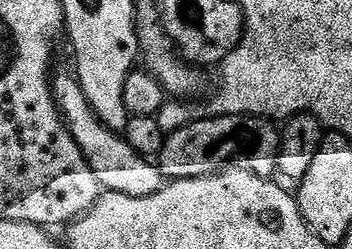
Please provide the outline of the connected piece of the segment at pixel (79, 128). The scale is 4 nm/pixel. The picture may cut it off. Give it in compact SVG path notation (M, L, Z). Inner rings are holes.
M76 73L61 74L52 79L53 96L57 99L57 107L61 109L61 116L69 125L71 136L75 144L83 152L91 172L99 180L102 191L110 194L126 194L127 196L151 196L159 192L163 185L161 167L146 160L142 154L135 152L131 144L120 133L107 128L95 116L95 112L87 104L87 96L79 88Z

